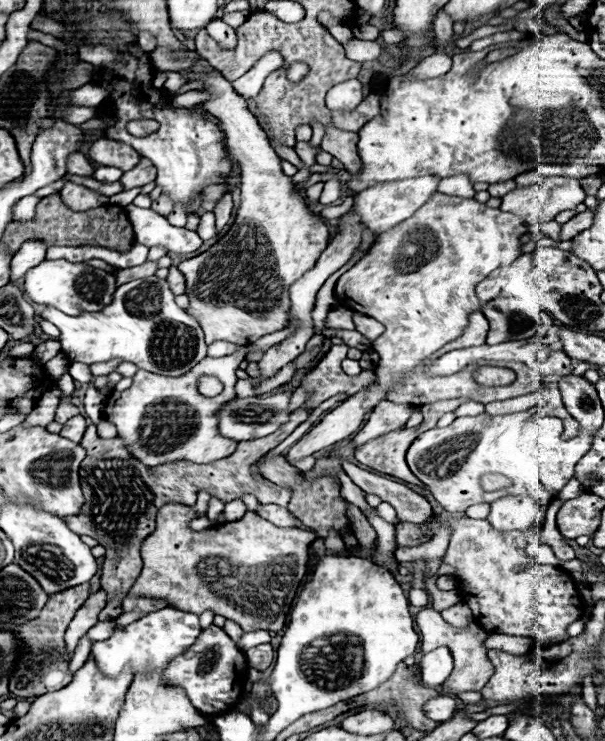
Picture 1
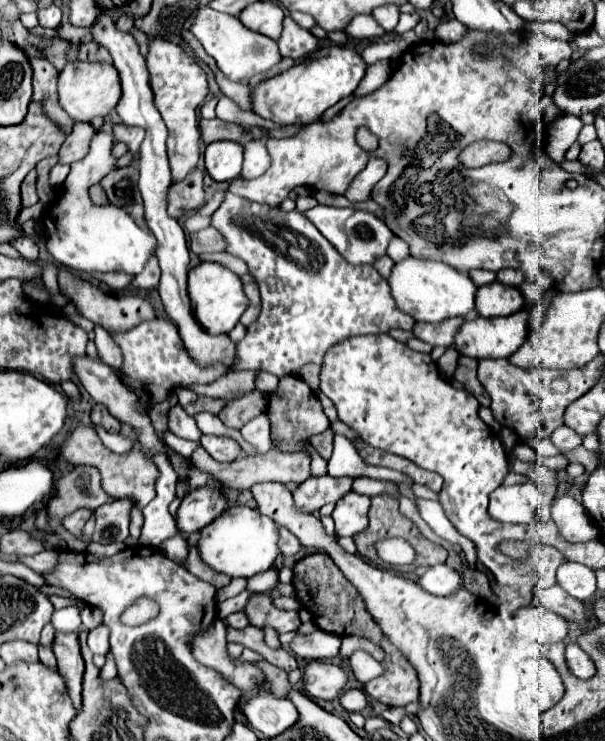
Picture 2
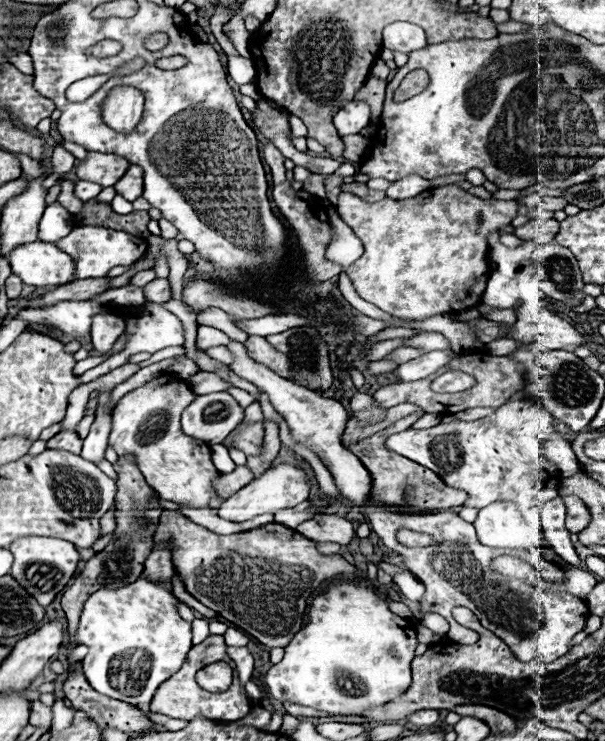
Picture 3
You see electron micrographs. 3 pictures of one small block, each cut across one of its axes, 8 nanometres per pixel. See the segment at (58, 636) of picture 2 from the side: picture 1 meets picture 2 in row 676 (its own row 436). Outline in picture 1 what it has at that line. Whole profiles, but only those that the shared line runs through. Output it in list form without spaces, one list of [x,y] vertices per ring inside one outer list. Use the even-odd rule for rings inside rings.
[[[74,416],[74,418],[70,418],[66,424],[64,424],[64,428],[62,428],[62,436],[64,438],[68,438],[68,440],[72,440],[72,442],[80,442],[82,440],[82,436],[84,436],[84,430],[86,430],[86,420],[84,420],[84,416]]]

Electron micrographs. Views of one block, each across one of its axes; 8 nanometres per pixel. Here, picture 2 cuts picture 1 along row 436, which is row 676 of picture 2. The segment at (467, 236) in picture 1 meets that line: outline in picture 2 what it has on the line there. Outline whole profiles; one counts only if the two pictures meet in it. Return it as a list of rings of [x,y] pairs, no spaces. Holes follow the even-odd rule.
[[[312,660],[306,662],[302,670],[302,682],[304,690],[308,694],[314,694],[314,698],[336,700],[346,690],[348,674],[338,664]]]

